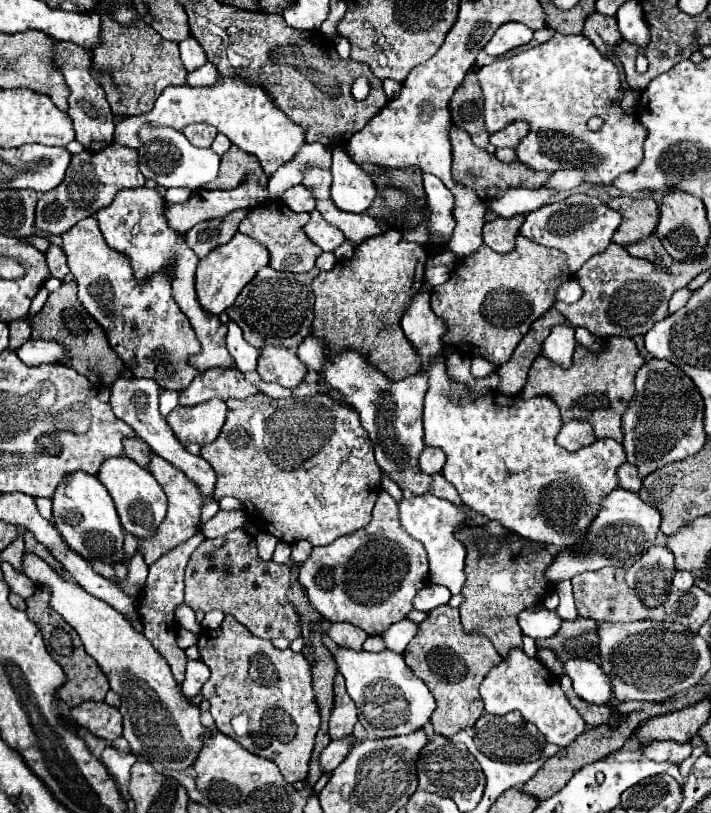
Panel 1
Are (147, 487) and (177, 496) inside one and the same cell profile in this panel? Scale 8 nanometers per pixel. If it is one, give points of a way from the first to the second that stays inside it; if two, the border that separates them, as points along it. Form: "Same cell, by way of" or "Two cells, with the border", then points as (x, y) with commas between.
Two cells, with the border (138, 538), (154, 537), (156, 530), (159, 530), (158, 526), (160, 526), (167, 514), (167, 496), (147, 468)

